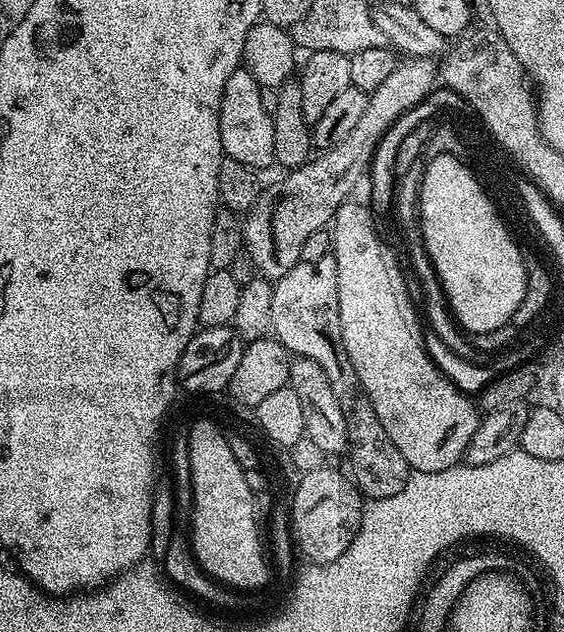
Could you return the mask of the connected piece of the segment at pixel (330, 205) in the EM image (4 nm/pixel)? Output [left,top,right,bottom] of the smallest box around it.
[243,58,439,282]

